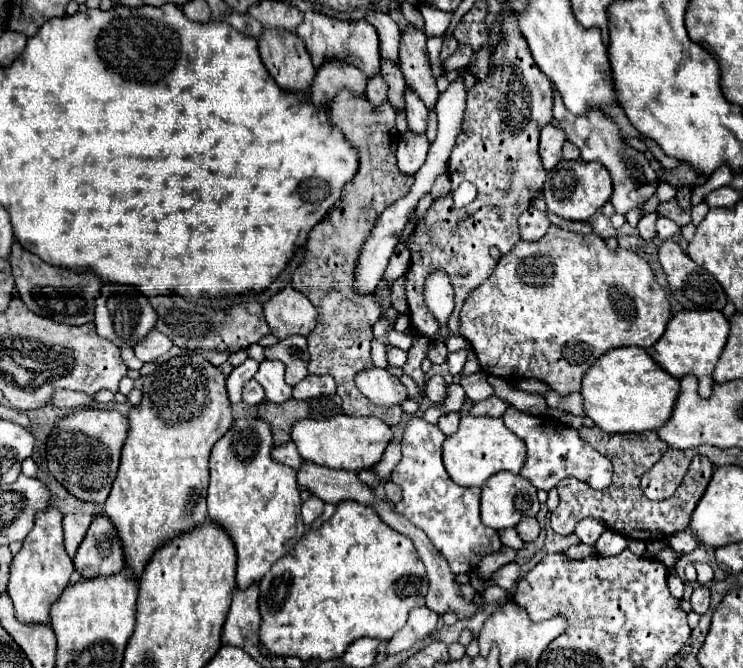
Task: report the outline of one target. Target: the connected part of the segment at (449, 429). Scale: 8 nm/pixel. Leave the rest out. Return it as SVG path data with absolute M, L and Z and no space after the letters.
M450 412L450 414L444 414L438 418L438 428L446 434L446 436L452 436L452 432L458 430L458 420L460 416L456 412Z

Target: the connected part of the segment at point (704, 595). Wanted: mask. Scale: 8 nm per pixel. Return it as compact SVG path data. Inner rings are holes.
M704 586L696 588L690 596L690 604L692 604L692 610L702 616L710 608L710 590L704 588Z

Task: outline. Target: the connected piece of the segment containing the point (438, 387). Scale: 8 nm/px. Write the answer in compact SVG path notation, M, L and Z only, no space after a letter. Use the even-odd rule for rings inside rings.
M432 376L428 382L426 382L426 388L424 388L426 396L430 402L434 404L442 404L446 398L448 398L448 386L444 382L442 376Z

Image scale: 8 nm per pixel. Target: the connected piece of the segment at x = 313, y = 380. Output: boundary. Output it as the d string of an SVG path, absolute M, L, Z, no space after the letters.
M306 376L300 384L294 388L294 398L296 400L310 400L310 398L320 398L320 396L330 396L334 394L334 380L332 376Z

